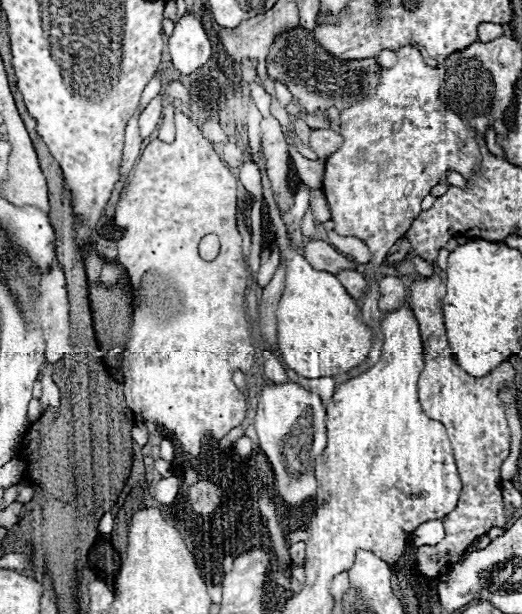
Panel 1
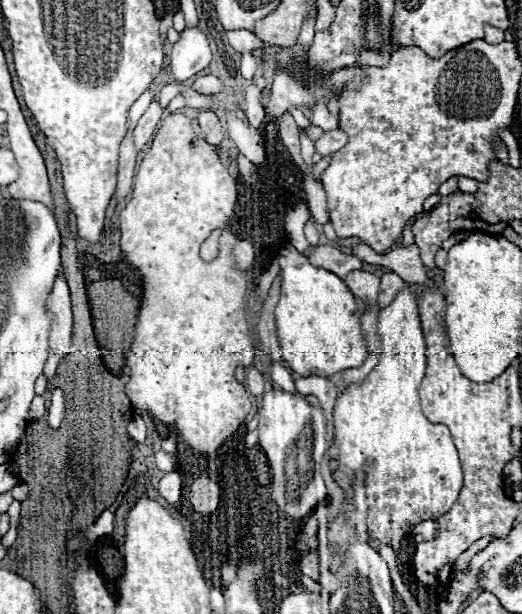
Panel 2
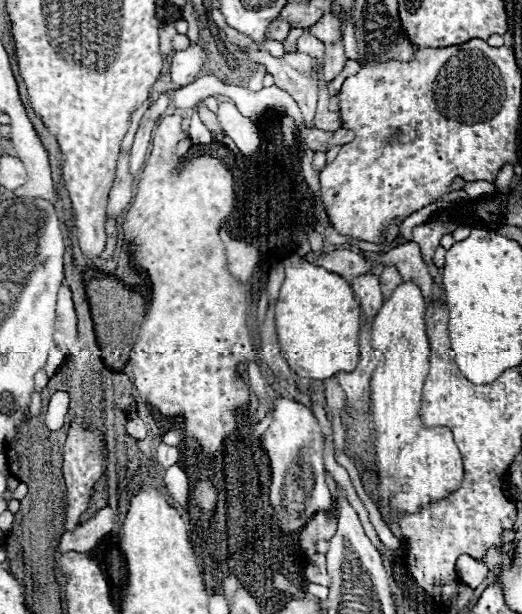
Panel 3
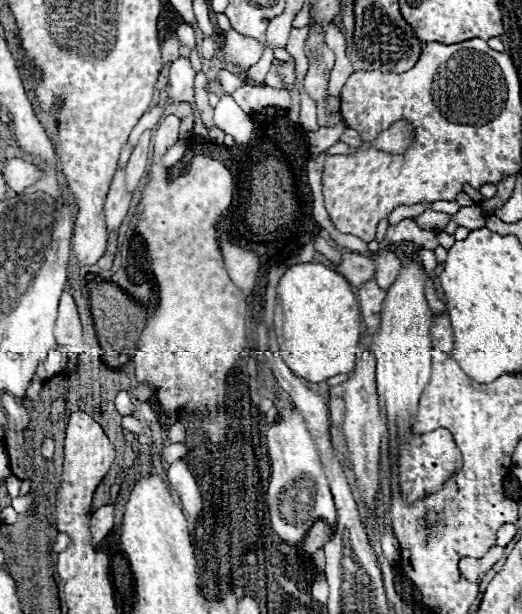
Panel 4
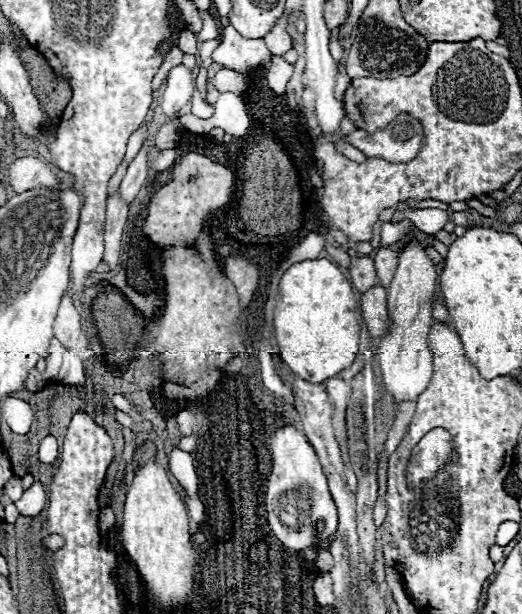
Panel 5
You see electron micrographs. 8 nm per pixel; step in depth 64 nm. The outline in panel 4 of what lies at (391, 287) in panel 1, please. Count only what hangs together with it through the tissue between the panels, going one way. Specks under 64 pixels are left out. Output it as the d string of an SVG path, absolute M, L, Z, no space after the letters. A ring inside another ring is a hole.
M380 250L376 254L376 282L384 290L388 290L398 276L400 270L400 260L392 250Z

